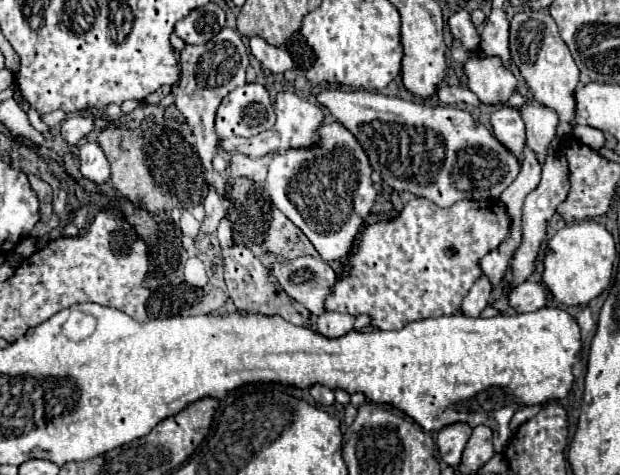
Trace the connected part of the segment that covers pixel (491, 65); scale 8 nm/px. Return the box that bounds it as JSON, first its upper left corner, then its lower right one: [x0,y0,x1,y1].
[464,57,516,105]

